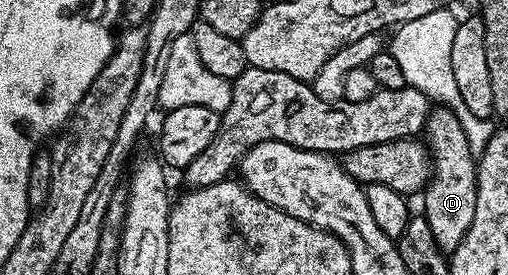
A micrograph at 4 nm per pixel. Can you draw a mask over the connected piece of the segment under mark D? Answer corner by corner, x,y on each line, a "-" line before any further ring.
433,108
425,122
423,141
429,147
429,157
433,160
433,177
423,191
425,210
423,217
431,224
435,244
446,252
459,248
467,228
475,220
477,203
478,159
471,154
467,135
453,112
448,108

